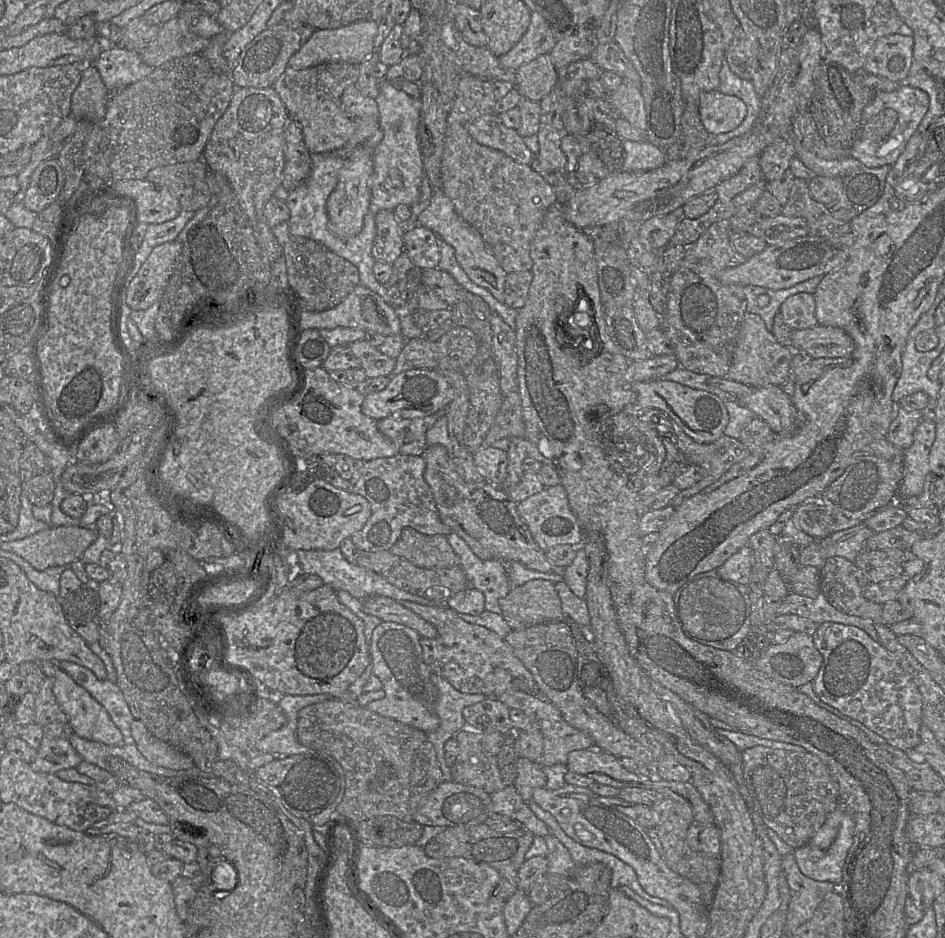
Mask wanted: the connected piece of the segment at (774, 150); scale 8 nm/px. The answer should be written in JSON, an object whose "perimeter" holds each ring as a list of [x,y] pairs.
{"perimeter":[[[780,140],[769,145],[760,155],[762,177],[768,183],[780,178],[790,167],[795,150],[789,140]]]}

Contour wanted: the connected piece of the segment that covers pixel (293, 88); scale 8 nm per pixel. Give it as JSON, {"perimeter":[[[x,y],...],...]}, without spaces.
{"perimeter":[[[328,62],[301,70],[287,66],[274,82],[272,87],[278,93],[290,117],[300,124],[305,144],[310,153],[332,152],[341,149],[355,132],[355,124],[345,112],[341,96],[345,88],[357,82],[358,76],[359,65],[357,64]]]}

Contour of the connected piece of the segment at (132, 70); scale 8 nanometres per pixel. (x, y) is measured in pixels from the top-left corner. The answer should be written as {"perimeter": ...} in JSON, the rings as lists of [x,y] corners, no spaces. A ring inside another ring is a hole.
{"perimeter":[[[104,46],[92,65],[98,70],[109,92],[120,91],[141,81],[155,69],[142,61],[140,53],[116,46]]]}

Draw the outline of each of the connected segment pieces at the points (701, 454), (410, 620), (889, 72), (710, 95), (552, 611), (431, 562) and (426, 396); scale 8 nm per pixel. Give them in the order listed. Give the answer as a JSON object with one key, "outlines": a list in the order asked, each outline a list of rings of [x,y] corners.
{"outlines":[[[[673,425],[676,443],[679,451],[690,464],[700,466],[705,470],[705,476],[694,485],[681,490],[671,501],[670,506],[677,507],[690,497],[716,482],[733,465],[744,460],[750,451],[738,440],[722,435],[709,444],[696,443],[686,435],[681,428]]],[[[370,596],[362,600],[363,611],[376,616],[382,622],[395,622],[415,630],[421,637],[434,638],[436,628],[418,616],[401,602],[385,596]]],[[[891,34],[879,38],[869,54],[863,71],[904,82],[913,58],[914,39],[912,36]]],[[[718,90],[703,93],[697,105],[701,123],[712,135],[736,129],[747,114],[746,105],[740,98]]],[[[530,580],[499,599],[501,615],[512,630],[567,620],[554,584],[546,580]]],[[[411,527],[401,530],[389,551],[423,568],[449,568],[459,564],[447,536],[425,535]]],[[[413,369],[393,377],[384,390],[365,396],[361,411],[377,421],[391,417],[393,413],[401,409],[419,409],[426,414],[433,414],[445,409],[452,398],[452,388],[439,371]]]]}

